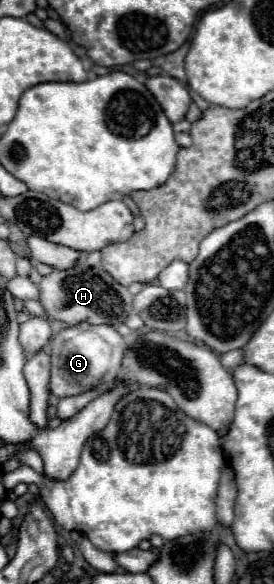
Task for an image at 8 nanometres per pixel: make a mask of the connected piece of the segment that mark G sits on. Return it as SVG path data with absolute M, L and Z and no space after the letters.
M78 323L74 327L68 327L60 333L56 333L52 337L50 391L56 397L70 397L70 395L80 395L82 391L100 385L106 371L110 371L110 373L120 371L124 351L126 351L126 343L124 343L122 335L110 325Z

